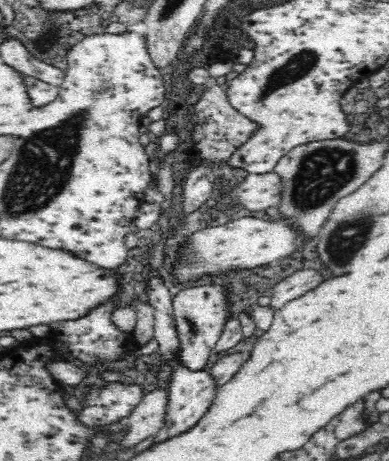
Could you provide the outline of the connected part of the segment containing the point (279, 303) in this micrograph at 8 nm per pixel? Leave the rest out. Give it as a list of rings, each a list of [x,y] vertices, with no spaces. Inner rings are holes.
[[[304,268],[295,271],[273,287],[269,307],[273,307],[274,311],[282,309],[289,301],[304,295],[306,291],[314,289],[316,285],[320,285],[322,279],[324,279],[324,275],[320,275],[316,269]]]

